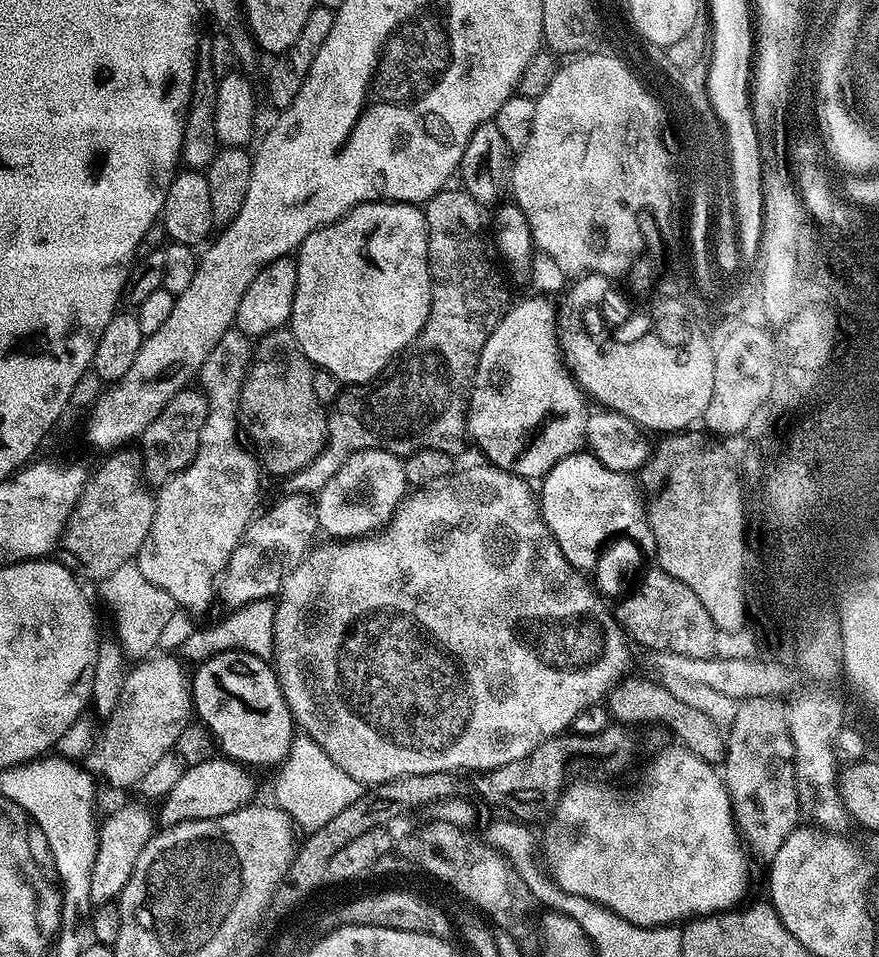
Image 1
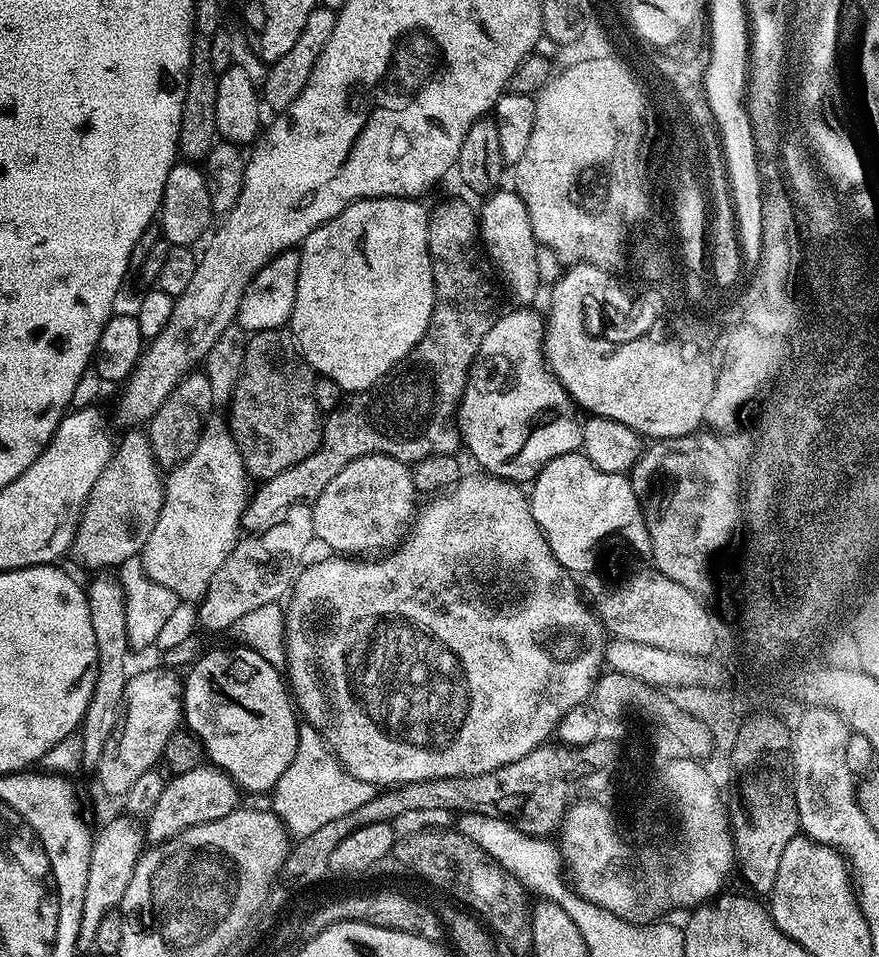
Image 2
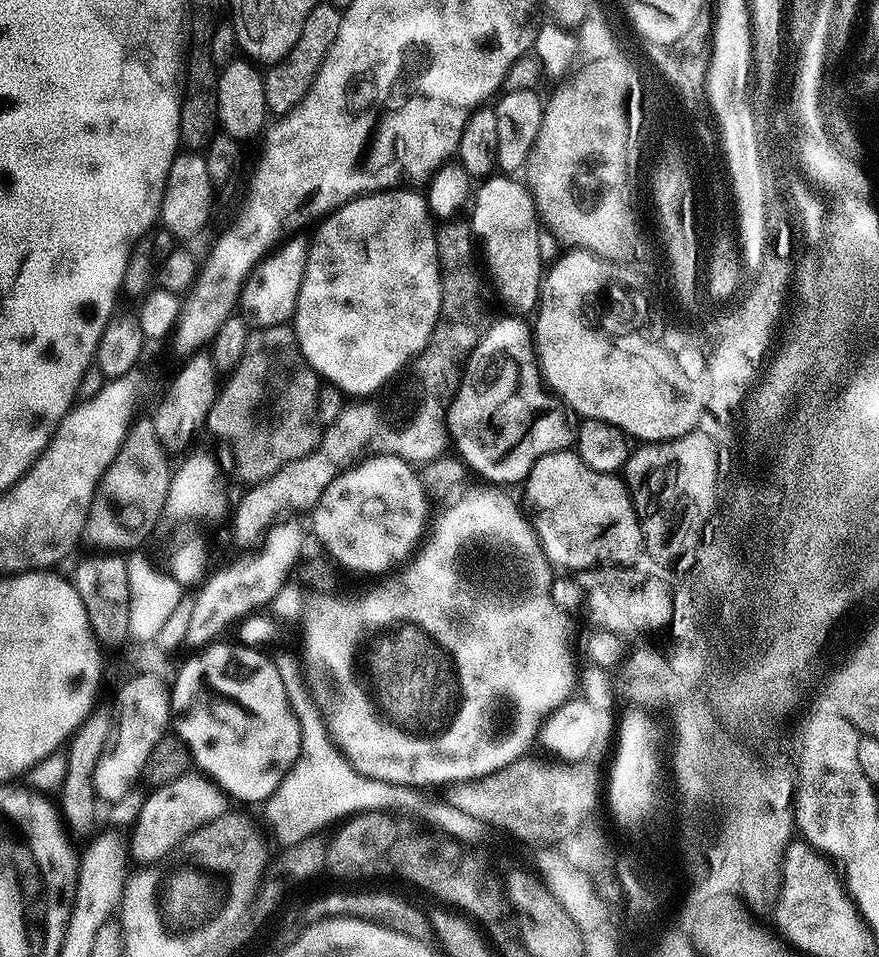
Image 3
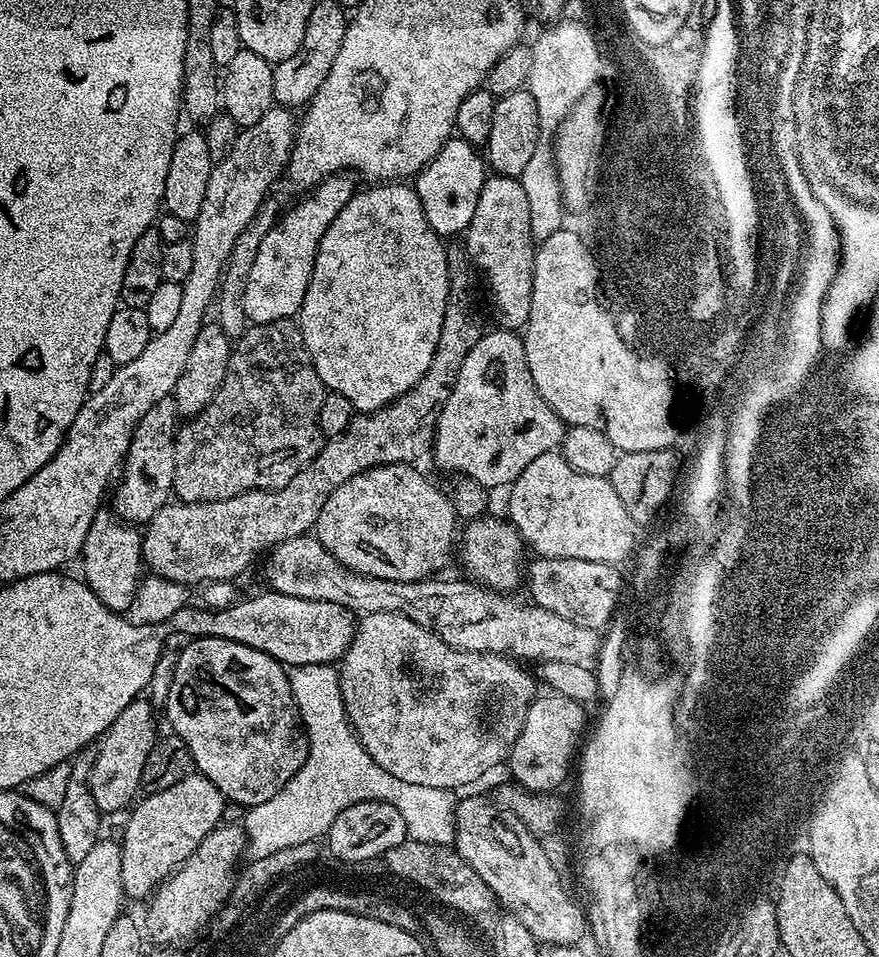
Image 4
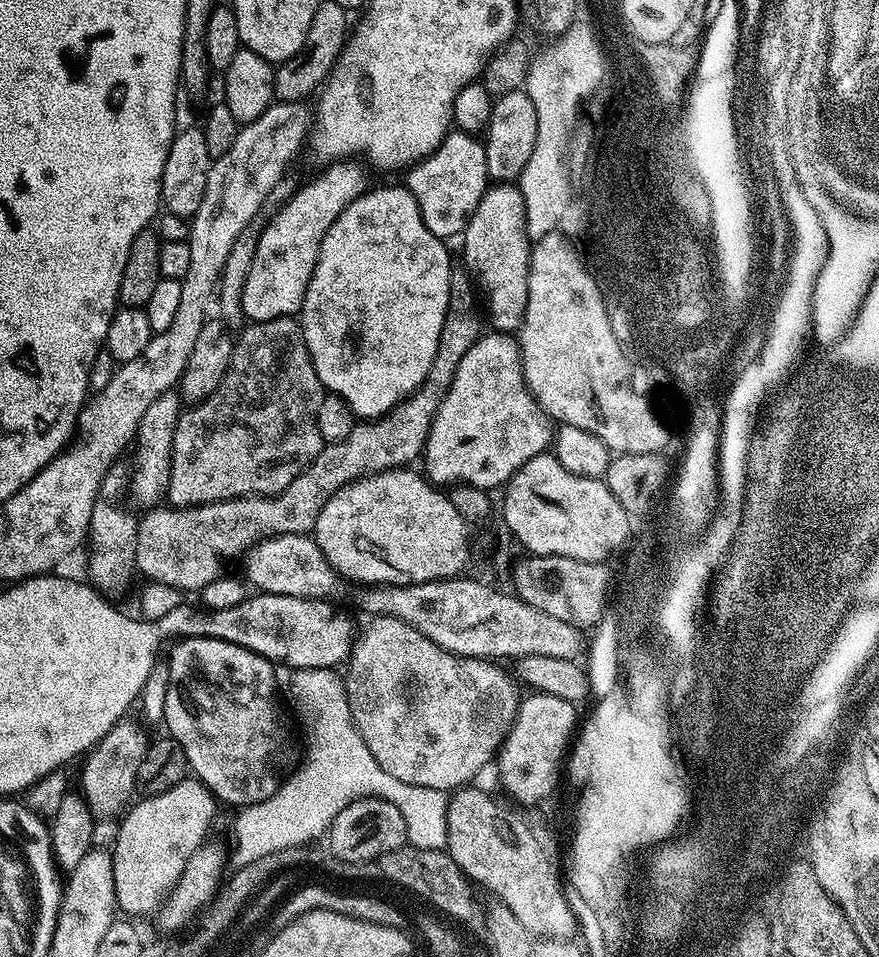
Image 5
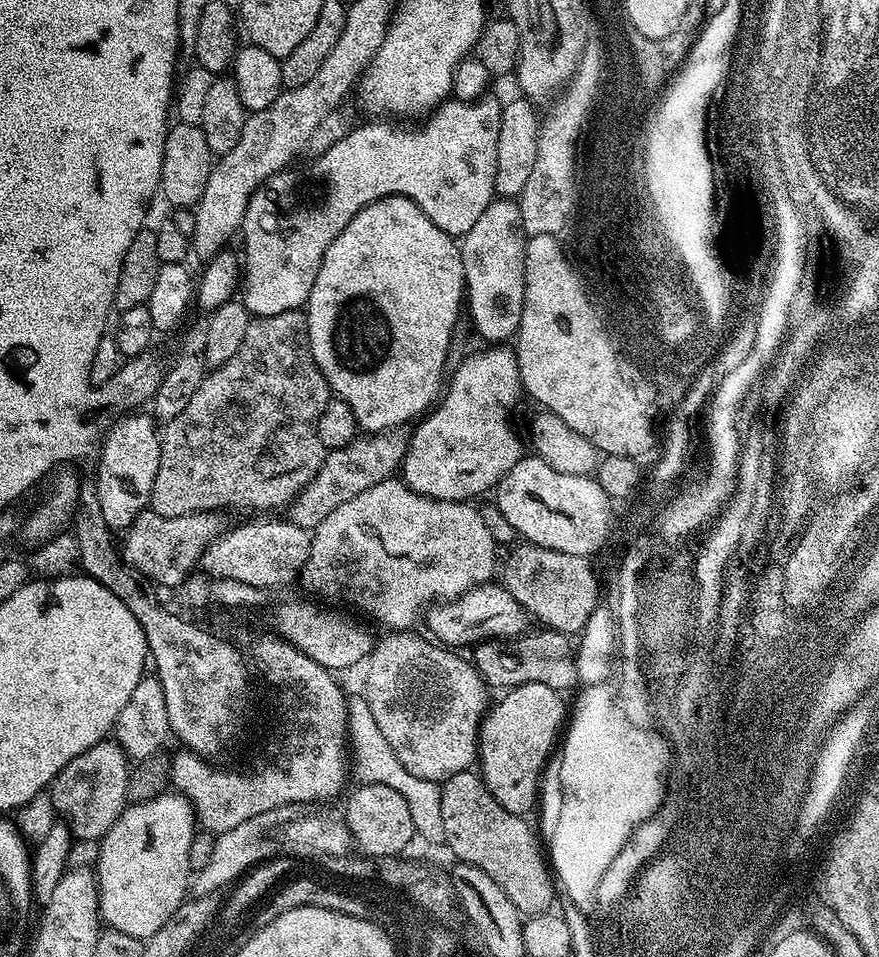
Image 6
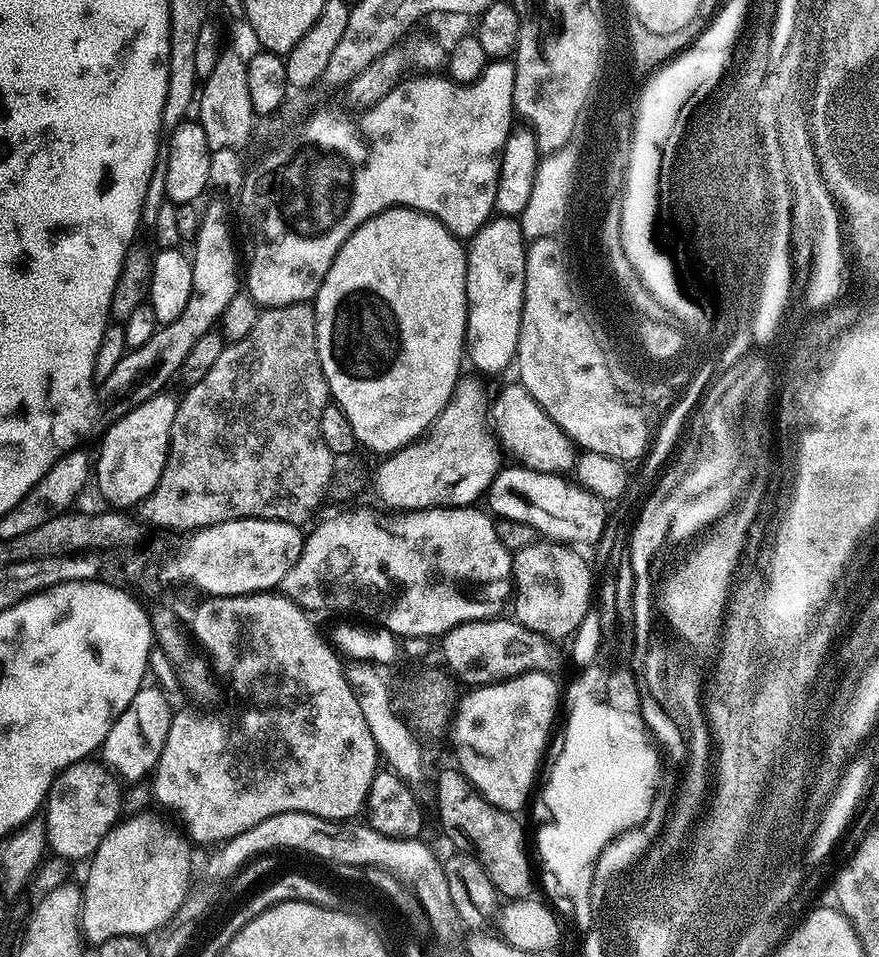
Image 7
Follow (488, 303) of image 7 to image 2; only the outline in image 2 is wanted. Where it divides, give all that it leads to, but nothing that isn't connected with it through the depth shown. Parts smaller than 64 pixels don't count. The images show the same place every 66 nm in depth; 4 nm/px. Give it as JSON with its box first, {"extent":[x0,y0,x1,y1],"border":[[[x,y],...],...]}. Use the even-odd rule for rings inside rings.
{"extent":[478,190,542,306],"border":[[[515,190],[500,191],[493,191],[487,197],[489,200],[485,202],[484,209],[481,207],[478,212],[482,248],[491,267],[495,271],[496,268],[500,271],[500,276],[504,279],[509,294],[520,303],[517,305],[532,306],[535,305],[532,303],[535,302],[536,295],[542,290],[535,253],[538,241],[532,229],[527,206],[519,192]]]}

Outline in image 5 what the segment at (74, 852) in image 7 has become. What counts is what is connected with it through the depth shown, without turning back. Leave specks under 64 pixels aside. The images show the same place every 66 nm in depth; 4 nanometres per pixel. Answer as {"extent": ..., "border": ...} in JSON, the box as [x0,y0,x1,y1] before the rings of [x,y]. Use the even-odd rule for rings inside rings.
{"extent":[79,718,149,818],"border":[[[125,718],[114,725],[102,739],[83,757],[84,769],[80,772],[79,795],[88,806],[88,811],[96,818],[112,818],[129,807],[136,792],[135,779],[138,766],[149,748],[140,728]]]}

